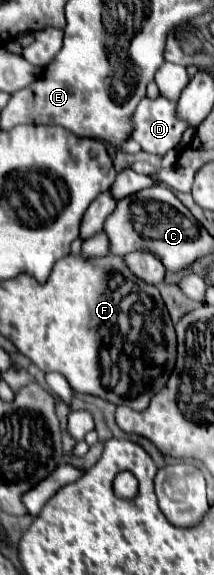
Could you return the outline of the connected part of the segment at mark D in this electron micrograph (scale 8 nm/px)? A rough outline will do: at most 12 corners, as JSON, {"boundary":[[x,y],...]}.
{"boundary":[[142,98],[132,138],[164,156],[178,146],[188,122],[176,102]]}

